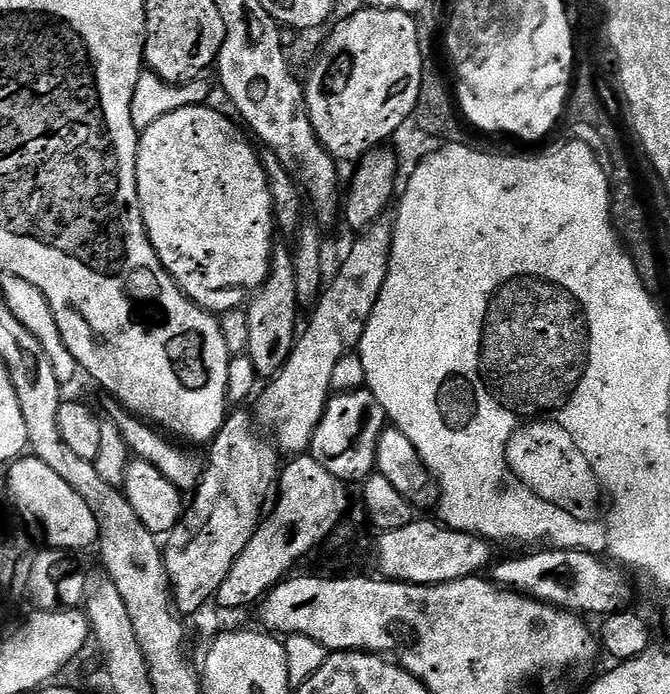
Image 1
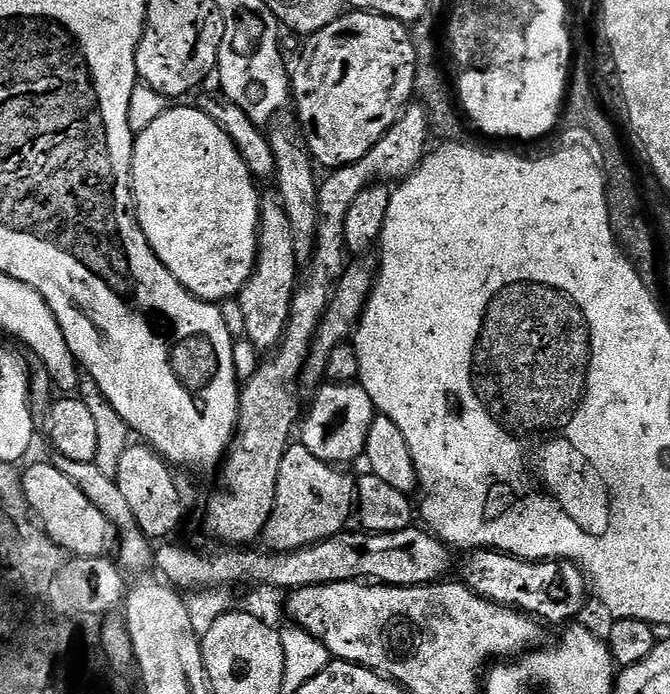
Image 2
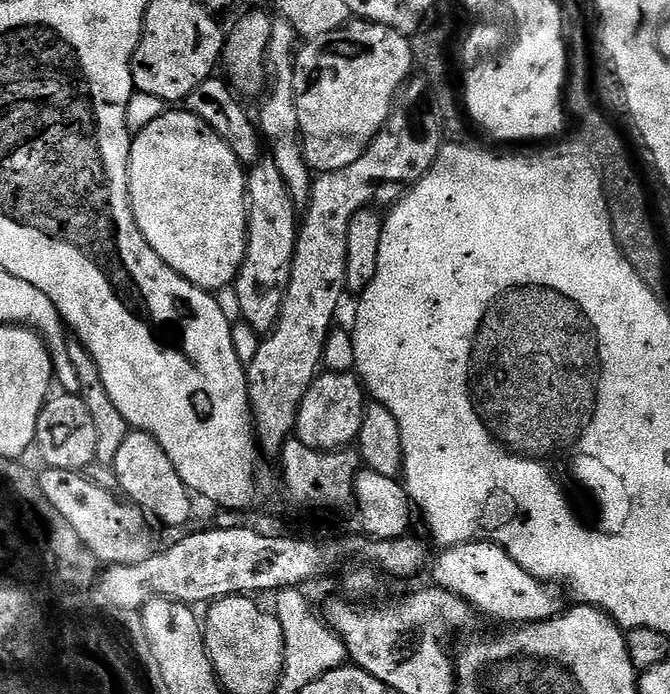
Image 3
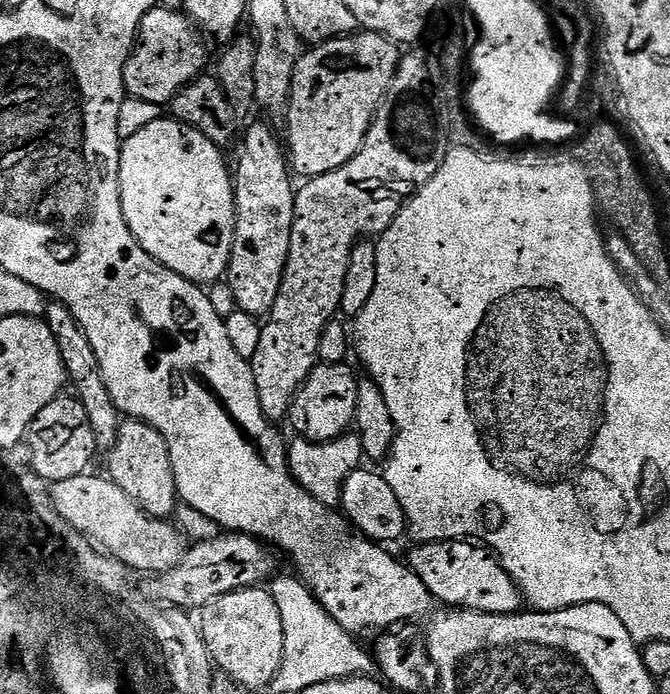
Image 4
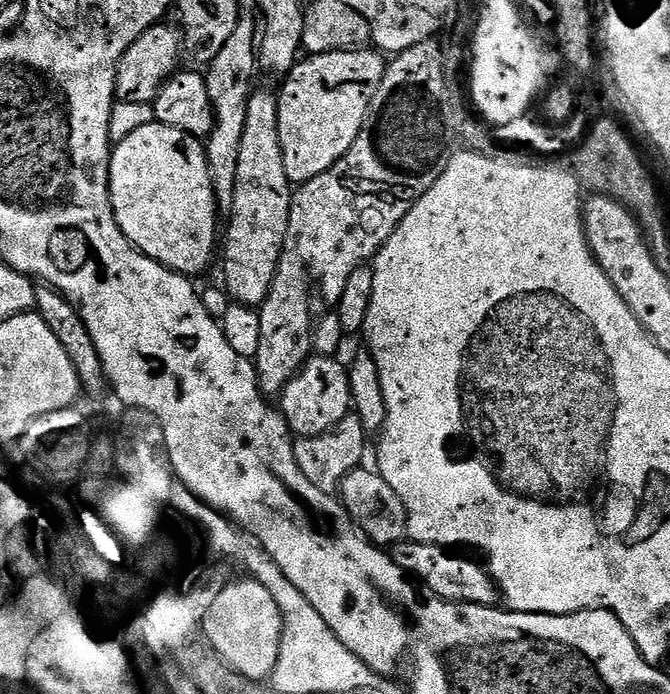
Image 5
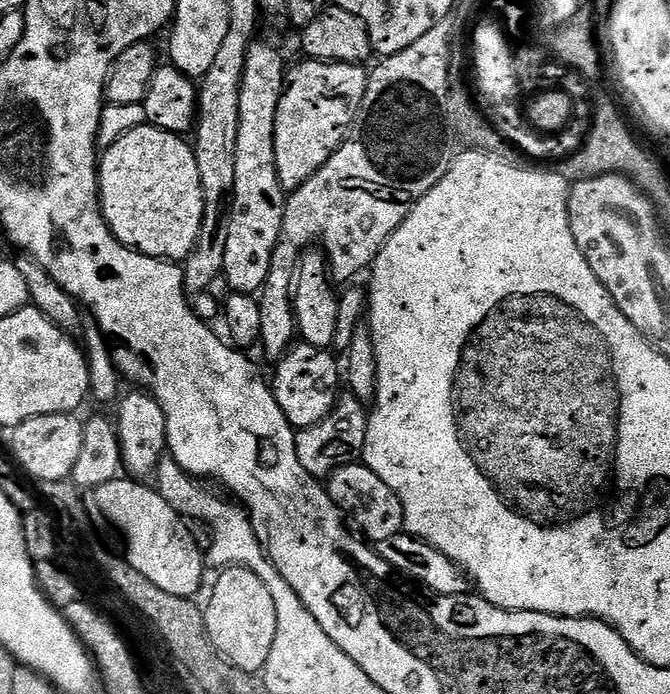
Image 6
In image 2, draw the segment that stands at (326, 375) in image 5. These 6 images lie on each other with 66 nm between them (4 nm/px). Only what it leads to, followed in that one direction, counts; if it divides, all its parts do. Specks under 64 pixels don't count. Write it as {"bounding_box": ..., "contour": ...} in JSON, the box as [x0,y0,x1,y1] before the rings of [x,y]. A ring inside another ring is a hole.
{"bounding_box":[298,382,378,466],"contour":[[[328,382],[317,387],[314,395],[316,397],[309,408],[307,405],[298,428],[299,443],[304,444],[306,450],[314,454],[314,458],[322,458],[322,462],[333,466],[348,466],[351,460],[360,460],[365,455],[364,447],[367,444],[367,434],[370,433],[372,420],[378,415],[376,407],[372,405],[370,394],[366,394],[366,390],[358,382]]]}

